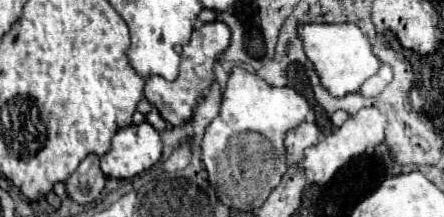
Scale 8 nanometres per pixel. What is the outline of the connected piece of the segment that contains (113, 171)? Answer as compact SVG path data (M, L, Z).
M131 123L113 137L111 151L101 157L101 171L107 177L131 179L153 167L163 155L159 133L147 123Z

